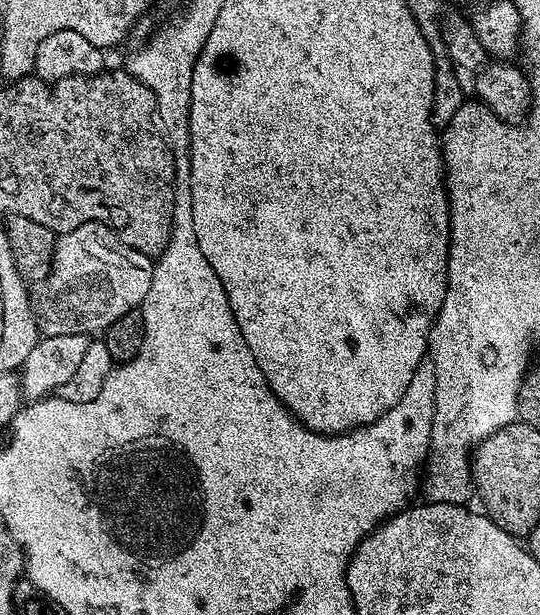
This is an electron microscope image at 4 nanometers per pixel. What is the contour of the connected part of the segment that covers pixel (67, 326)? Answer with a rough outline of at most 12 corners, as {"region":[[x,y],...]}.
{"region":[[105,223],[64,232],[33,303],[47,335],[138,310],[154,260]]}

